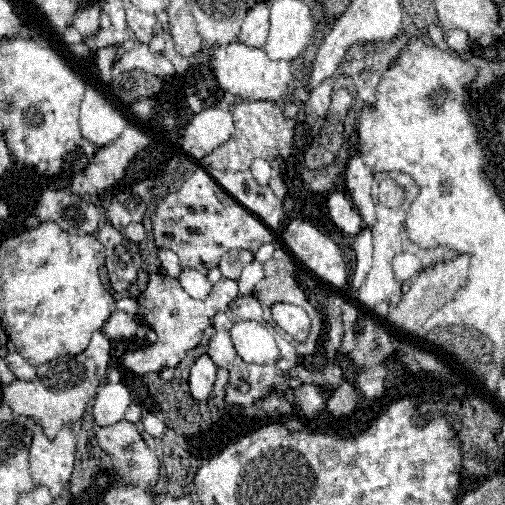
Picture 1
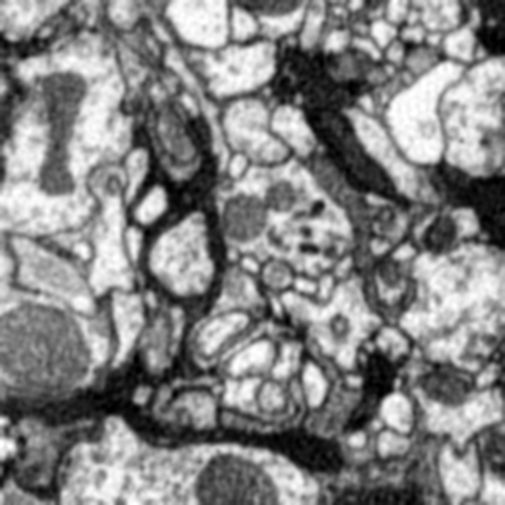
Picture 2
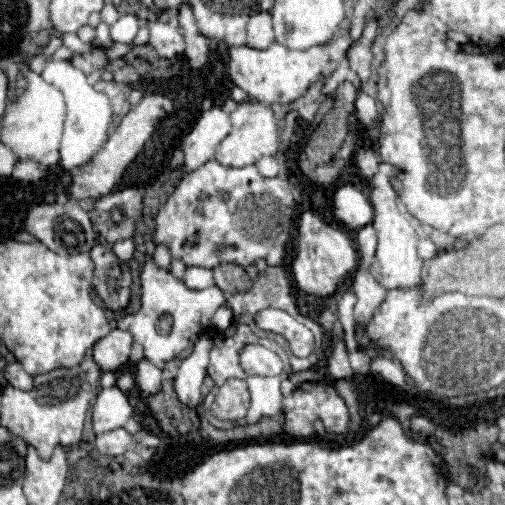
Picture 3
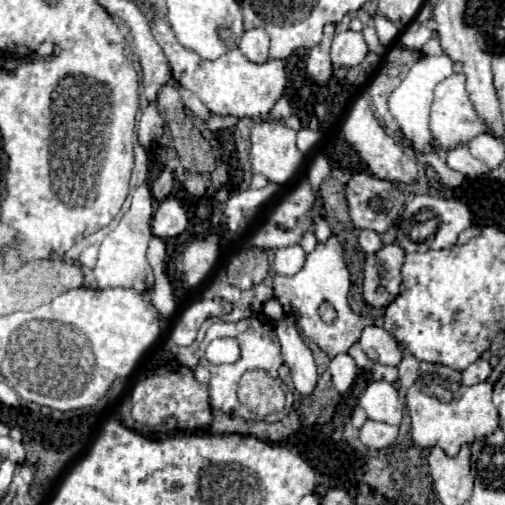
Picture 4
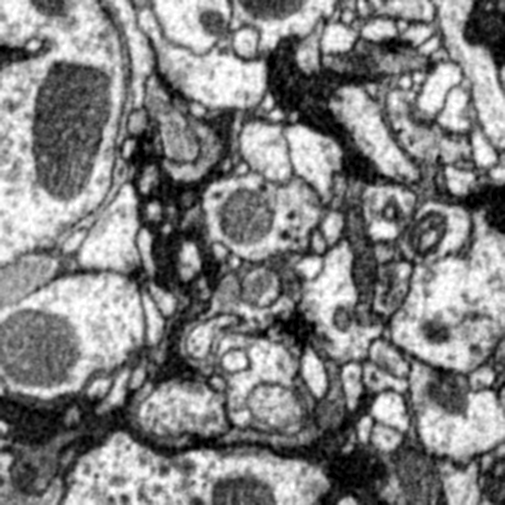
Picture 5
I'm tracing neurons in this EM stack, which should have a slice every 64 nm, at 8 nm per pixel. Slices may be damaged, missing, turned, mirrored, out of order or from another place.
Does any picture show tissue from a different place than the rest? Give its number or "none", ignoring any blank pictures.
none

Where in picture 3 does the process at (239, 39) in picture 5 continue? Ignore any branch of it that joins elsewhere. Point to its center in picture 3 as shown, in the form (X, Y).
(260, 30)

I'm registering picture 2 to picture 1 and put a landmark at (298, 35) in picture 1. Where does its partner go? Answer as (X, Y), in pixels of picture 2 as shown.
(199, 27)

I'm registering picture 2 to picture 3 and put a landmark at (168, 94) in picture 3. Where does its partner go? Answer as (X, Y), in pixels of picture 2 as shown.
(336, 94)

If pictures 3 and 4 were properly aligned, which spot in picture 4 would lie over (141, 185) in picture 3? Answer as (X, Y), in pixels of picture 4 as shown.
(347, 173)

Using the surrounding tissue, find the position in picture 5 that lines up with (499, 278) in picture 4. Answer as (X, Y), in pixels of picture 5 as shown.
(503, 281)

